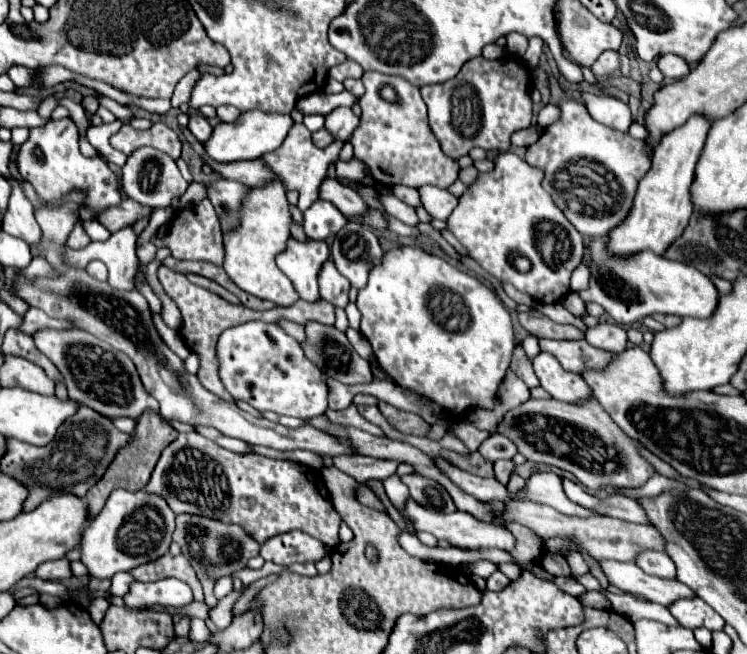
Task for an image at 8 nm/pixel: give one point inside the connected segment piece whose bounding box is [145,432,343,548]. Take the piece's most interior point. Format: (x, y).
(267, 497)

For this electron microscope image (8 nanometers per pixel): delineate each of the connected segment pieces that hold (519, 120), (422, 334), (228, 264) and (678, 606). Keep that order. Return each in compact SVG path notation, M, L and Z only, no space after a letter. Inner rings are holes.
M483 56L471 58L463 64L459 74L447 82L431 84L421 88L421 96L429 108L429 126L435 138L439 140L441 150L451 156L459 158L465 156L471 148L479 146L483 150L507 152L511 148L511 134L531 126L533 118L533 104L531 104L531 74L527 64L521 58L503 58L503 60L485 60Z
M395 246L383 254L383 264L371 268L367 286L357 294L357 308L361 312L361 334L369 340L379 366L401 388L437 402L451 416L461 416L473 406L493 406L491 400L511 362L515 336L509 310L477 278L419 246Z
M279 182L267 184L265 188L251 188L247 198L243 200L243 208L239 212L240 225L232 232L227 233L225 240L225 272L229 278L245 292L273 300L281 306L291 306L299 300L299 294L295 294L295 286L291 286L291 280L277 268L275 254L279 254L285 248L289 234L289 208L285 190Z
M681 598L681 602L673 602L669 606L669 612L683 628L697 628L705 626L709 630L722 630L724 620L701 598Z

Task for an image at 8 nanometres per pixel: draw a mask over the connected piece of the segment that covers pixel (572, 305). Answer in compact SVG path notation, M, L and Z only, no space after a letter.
M575 292L567 293L560 303L576 317L582 317L586 314L585 304Z

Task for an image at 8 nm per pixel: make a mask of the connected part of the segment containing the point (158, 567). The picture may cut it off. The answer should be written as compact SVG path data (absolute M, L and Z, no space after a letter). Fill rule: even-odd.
M165 554L163 558L155 560L155 562L147 562L143 566L137 566L135 570L131 570L131 576L139 582L155 582L155 580L161 580L161 578L179 578L183 582L187 582L193 590L193 596L195 600L203 602L203 588L201 588L201 582L195 574L195 570L191 568L191 564L187 562L187 558L183 556L171 556L171 554Z

